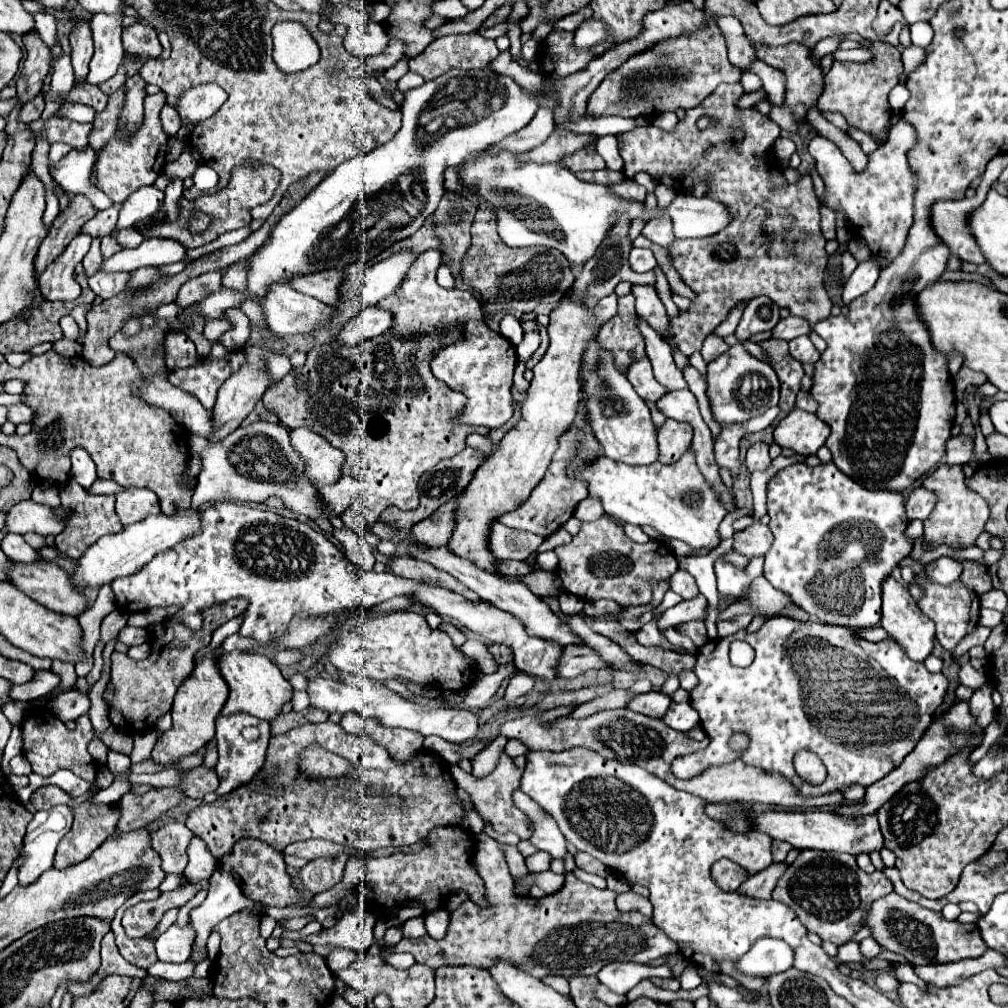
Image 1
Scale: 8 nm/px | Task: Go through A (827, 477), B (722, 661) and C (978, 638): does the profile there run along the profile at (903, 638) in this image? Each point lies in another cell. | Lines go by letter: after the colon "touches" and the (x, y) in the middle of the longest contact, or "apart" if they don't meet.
A: touches (881, 598)
B: touches (905, 651)
C: apart

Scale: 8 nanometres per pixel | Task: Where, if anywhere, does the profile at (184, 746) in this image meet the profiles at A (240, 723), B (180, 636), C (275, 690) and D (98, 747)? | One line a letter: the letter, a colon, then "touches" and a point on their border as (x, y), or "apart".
A: touches (215, 726)
B: touches (181, 684)
C: touches (224, 681)
D: apart

